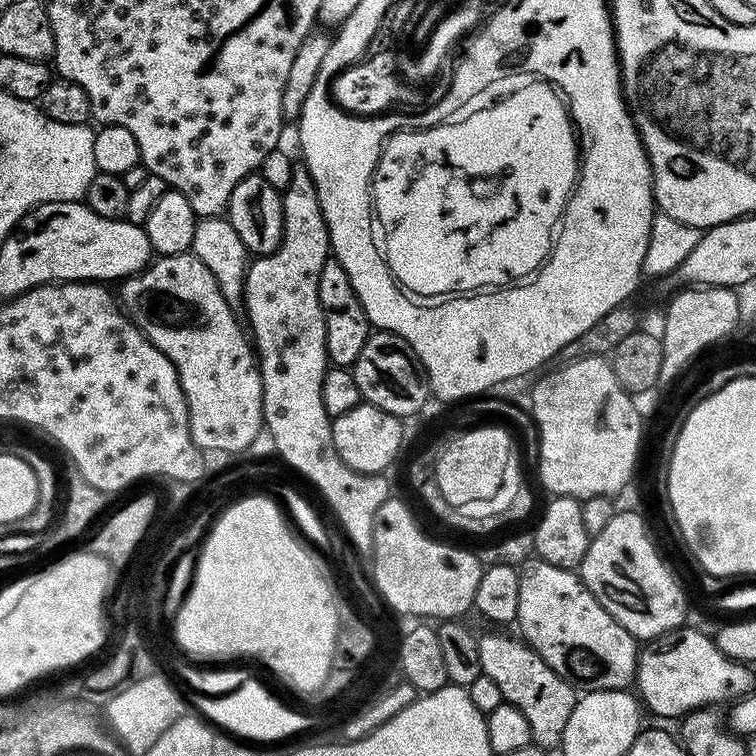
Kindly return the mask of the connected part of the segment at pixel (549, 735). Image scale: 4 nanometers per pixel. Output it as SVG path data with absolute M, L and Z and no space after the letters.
M492 630L478 639L478 662L483 676L490 678L502 690L504 703L518 706L530 722L532 744L545 750L559 749L560 739L566 730L566 721L574 714L578 699L572 681L558 675L536 651L515 635L503 636L503 631Z

